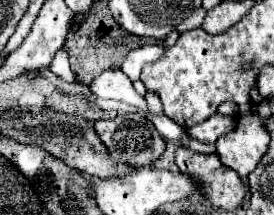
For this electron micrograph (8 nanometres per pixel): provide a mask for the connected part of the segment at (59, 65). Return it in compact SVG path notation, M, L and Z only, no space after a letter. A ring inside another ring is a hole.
M60 49L60 53L56 53L56 57L54 57L52 65L50 65L50 71L54 71L56 77L60 77L60 79L64 79L64 81L68 81L68 83L70 83L70 81L72 81L72 83L82 83L82 81L78 79L78 75L70 69L68 55L66 55L64 49Z

